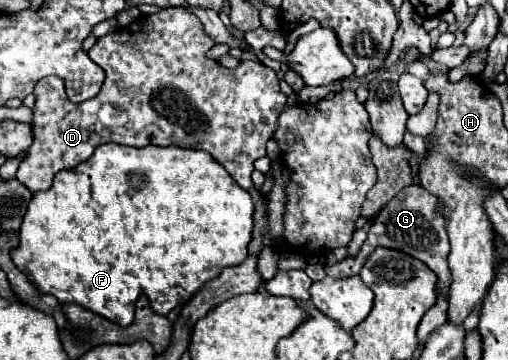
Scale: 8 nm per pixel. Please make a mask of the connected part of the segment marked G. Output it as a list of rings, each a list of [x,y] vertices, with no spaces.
[[[408,185],[404,187],[376,217],[374,223],[368,231],[368,237],[358,253],[356,259],[342,259],[334,265],[326,265],[324,271],[328,277],[332,279],[348,279],[360,273],[360,265],[362,261],[366,261],[366,257],[376,249],[376,247],[390,247],[390,249],[398,249],[404,251],[416,259],[420,259],[422,263],[426,263],[438,277],[436,281],[436,293],[444,295],[448,299],[448,291],[450,291],[450,283],[452,283],[452,275],[450,275],[450,267],[448,267],[448,253],[450,253],[450,243],[448,243],[448,235],[446,235],[446,227],[444,227],[444,213],[442,213],[442,203],[436,195],[432,195],[430,191],[426,191],[422,185]]]

